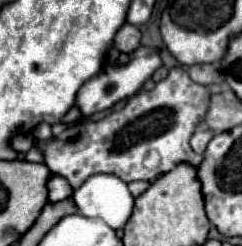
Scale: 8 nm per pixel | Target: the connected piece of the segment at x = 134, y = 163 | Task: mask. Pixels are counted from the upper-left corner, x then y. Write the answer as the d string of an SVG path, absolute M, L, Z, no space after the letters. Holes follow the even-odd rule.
M178 66L160 80L154 90L134 94L122 108L114 110L100 122L86 120L86 132L82 138L58 144L52 140L48 146L38 144L44 154L44 164L52 174L62 176L70 182L72 190L78 190L94 174L116 174L120 180L148 180L154 182L158 176L170 172L178 164L198 164L198 156L190 148L190 138L204 120L210 104L210 92L206 86L190 80L188 72ZM148 132L148 138L146 138ZM146 152L158 154L158 158L148 160Z

